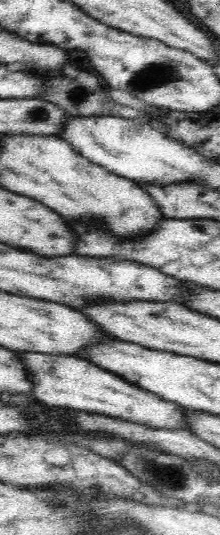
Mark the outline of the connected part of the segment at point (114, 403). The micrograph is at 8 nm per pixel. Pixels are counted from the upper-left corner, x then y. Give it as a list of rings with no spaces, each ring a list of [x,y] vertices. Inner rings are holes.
[[[29,352],[18,353],[18,355],[22,357],[22,361],[26,364],[28,373],[33,374],[35,385],[34,399],[37,402],[41,402],[51,408],[71,409],[73,412],[84,412],[125,423],[133,423],[155,431],[165,430],[192,433],[190,419],[188,419],[190,411],[187,408],[175,402],[167,401],[167,399],[154,395],[145,389],[141,390],[141,387],[125,382],[125,379],[122,379],[120,375],[106,371],[83,358],[38,355],[29,354]]]

